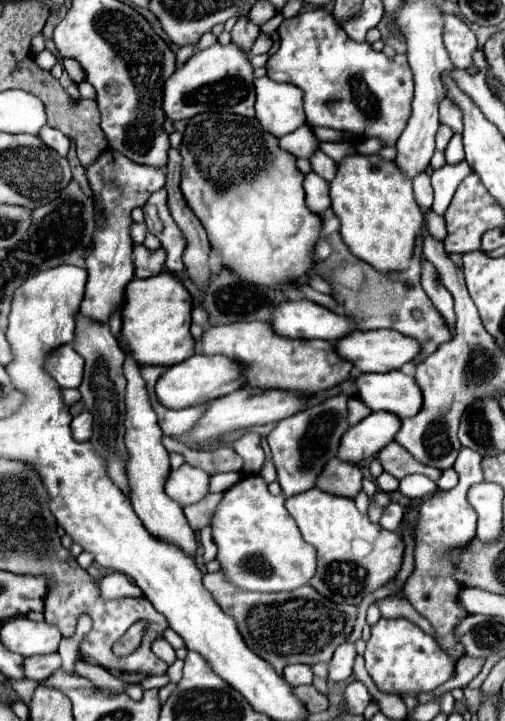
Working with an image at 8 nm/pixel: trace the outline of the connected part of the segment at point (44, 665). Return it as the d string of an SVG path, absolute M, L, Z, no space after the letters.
M49 653L49 655L33 655L25 659L25 677L45 681L49 675L53 675L61 667L61 655Z

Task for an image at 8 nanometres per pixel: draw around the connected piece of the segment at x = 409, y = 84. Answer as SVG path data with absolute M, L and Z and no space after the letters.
M313 9L285 19L279 27L281 47L267 61L267 75L279 83L291 83L305 91L305 115L309 125L329 127L337 131L347 131L359 139L377 137L385 147L393 147L399 139L405 123L411 115L413 101L413 73L405 55L395 55L389 59L385 53L375 51L367 41L359 43L347 37L347 33L335 23L335 17L325 9Z

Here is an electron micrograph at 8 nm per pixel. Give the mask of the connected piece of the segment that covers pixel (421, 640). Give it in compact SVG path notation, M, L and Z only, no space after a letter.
M405 617L379 619L371 627L371 639L367 641L363 657L367 673L375 681L377 689L383 693L409 693L409 695L417 695L421 691L429 693L441 683L445 683L455 667L455 663L437 645L437 641Z

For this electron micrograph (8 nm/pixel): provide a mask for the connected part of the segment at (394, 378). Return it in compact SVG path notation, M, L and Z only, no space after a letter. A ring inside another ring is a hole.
M399 369L389 373L361 373L357 393L373 411L387 411L399 419L409 419L423 407L423 395L415 377Z

